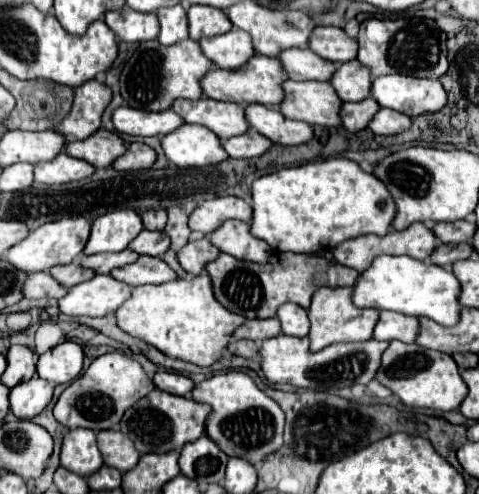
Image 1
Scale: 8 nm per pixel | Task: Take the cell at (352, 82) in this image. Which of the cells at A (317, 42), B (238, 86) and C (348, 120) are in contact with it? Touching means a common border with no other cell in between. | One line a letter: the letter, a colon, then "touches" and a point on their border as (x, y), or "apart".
A: touches (346, 61)
B: apart
C: touches (356, 101)

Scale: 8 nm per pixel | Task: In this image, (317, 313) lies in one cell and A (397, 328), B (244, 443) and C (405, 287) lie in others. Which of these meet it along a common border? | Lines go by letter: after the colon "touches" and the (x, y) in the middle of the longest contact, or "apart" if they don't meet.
A: touches (375, 325)
B: apart
C: touches (358, 306)

